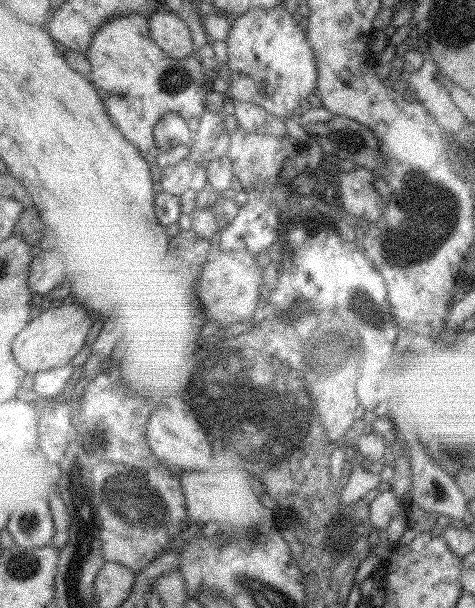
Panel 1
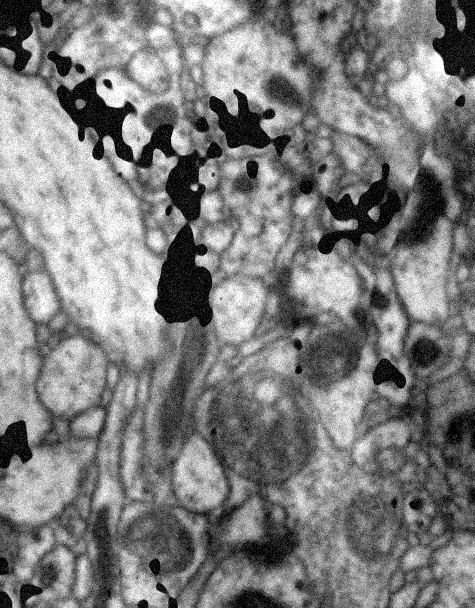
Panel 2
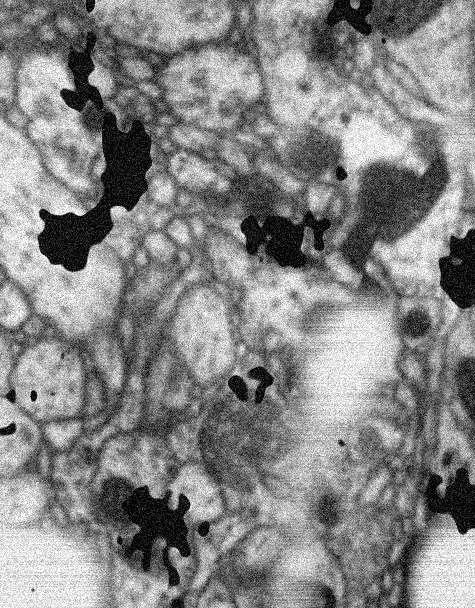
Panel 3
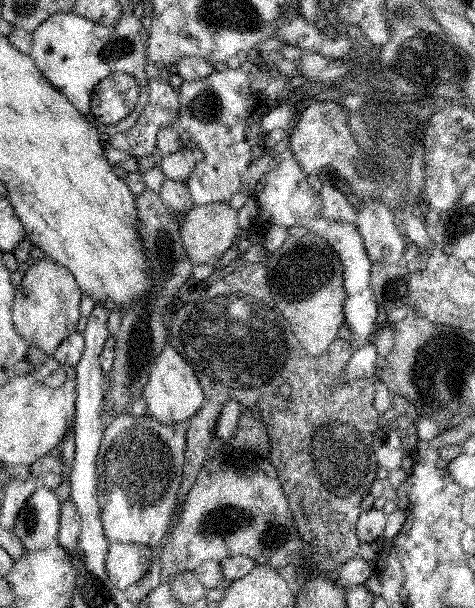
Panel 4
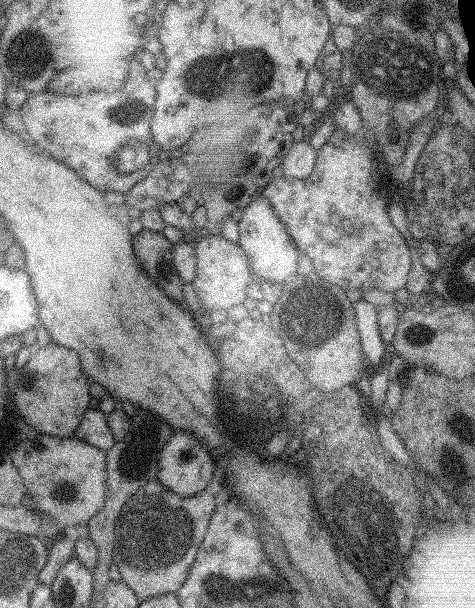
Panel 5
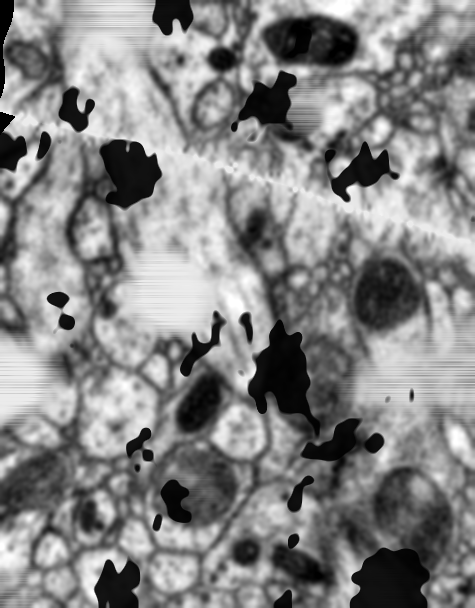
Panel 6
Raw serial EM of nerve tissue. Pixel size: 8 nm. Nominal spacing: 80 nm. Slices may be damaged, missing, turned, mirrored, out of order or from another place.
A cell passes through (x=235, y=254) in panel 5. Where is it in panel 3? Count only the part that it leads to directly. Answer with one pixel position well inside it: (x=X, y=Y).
(x=205, y=338)

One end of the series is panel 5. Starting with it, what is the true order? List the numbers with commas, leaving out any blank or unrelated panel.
5, 6, 4, 2, 1, 3

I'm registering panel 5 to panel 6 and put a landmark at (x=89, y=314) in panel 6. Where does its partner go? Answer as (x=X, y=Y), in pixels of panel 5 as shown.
(x=10, y=388)

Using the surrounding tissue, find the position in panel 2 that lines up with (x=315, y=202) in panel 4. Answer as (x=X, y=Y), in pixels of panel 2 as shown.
(x=348, y=286)

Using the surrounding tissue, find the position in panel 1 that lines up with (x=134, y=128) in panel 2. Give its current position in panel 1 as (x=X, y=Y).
(x=151, y=94)

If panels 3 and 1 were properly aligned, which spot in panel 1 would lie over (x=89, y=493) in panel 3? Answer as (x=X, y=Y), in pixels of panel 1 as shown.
(x=67, y=432)

